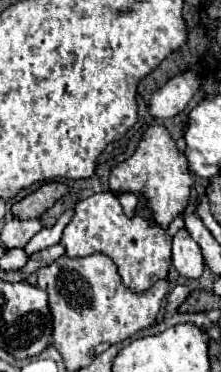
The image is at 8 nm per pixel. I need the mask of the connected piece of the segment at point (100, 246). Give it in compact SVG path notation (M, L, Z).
M101 192L75 204L75 214L63 230L61 244L65 246L65 254L69 258L91 256L95 252L109 256L119 268L121 282L131 292L141 294L149 290L153 282L169 274L172 237L183 226L185 226L183 218L175 218L165 230L159 228L157 224L151 224L151 220L145 220L139 214L133 218L127 218L115 194Z

